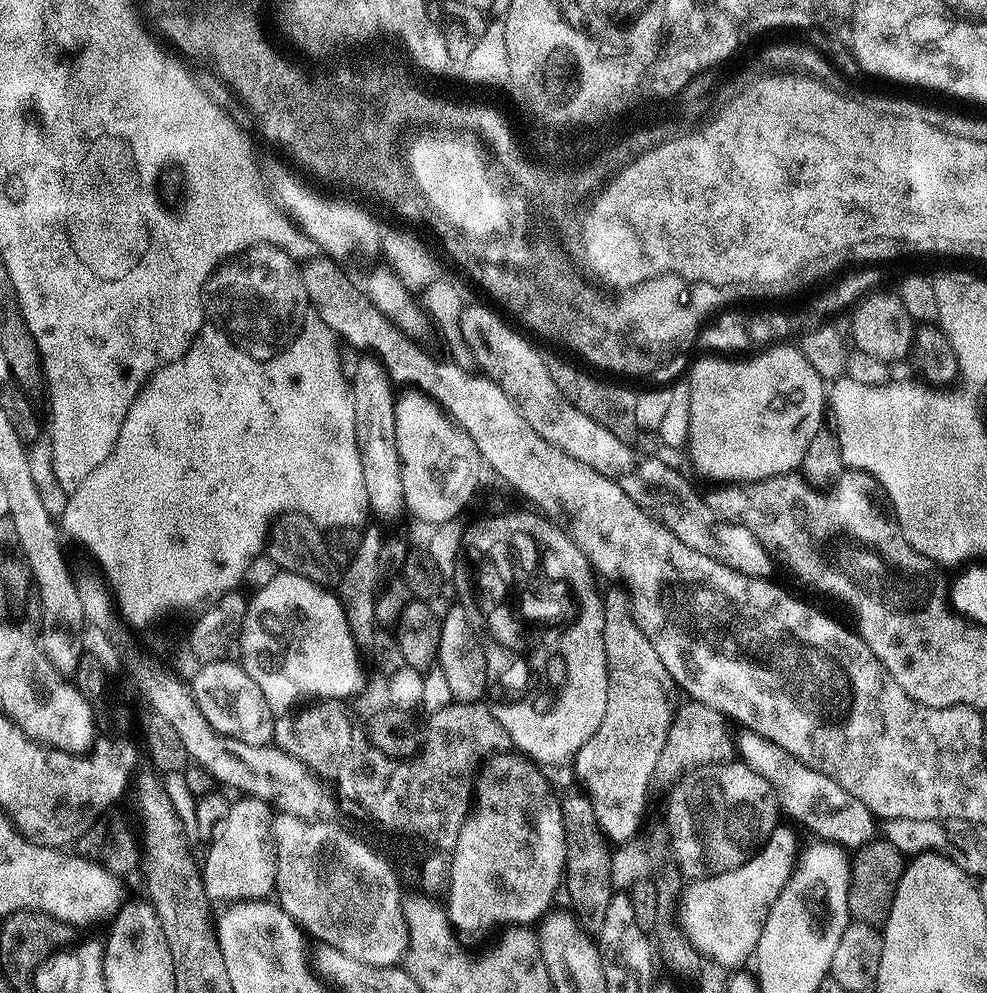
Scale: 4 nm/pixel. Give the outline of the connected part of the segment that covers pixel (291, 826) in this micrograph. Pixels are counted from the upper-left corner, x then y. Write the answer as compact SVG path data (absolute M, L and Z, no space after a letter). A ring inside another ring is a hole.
M289 812L277 813L272 821L272 841L273 848L276 852L276 872L274 894L277 903L284 912L290 914L293 920L300 925L310 936L311 934L318 940L321 945L328 945L342 954L349 955L350 958L358 959L360 962L373 964L374 967L388 968L392 965L399 965L404 955L405 949L408 948L408 927L404 911L400 905L402 891L400 884L396 881L396 876L392 873L392 868L371 848L368 844L363 844L356 836L351 836L344 828L339 828L336 824L327 824L324 818L311 818L305 816L292 815Z

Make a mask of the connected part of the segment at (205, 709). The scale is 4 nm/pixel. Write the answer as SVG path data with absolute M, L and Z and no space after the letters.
M227 659L215 660L209 664L201 663L199 667L196 677L190 680L190 687L198 710L202 710L202 718L206 718L206 722L210 722L210 726L222 736L247 744L272 744L274 714L270 706L266 706L262 690L254 686L254 678L246 674L243 666Z

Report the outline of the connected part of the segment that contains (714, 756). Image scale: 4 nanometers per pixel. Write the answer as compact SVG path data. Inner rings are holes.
M684 702L677 707L666 734L666 744L658 754L654 771L655 783L671 786L693 768L704 768L708 764L723 764L734 756L734 736L728 733L726 718L718 710L705 704Z

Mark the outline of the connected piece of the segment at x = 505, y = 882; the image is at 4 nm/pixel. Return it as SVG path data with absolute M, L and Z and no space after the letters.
M516 750L488 756L479 769L471 811L461 826L459 852L449 870L446 887L448 918L461 933L476 932L483 924L528 926L539 921L552 906L556 887L561 887L564 875L566 834L561 801L558 796L556 800L547 778L540 772L541 765Z

